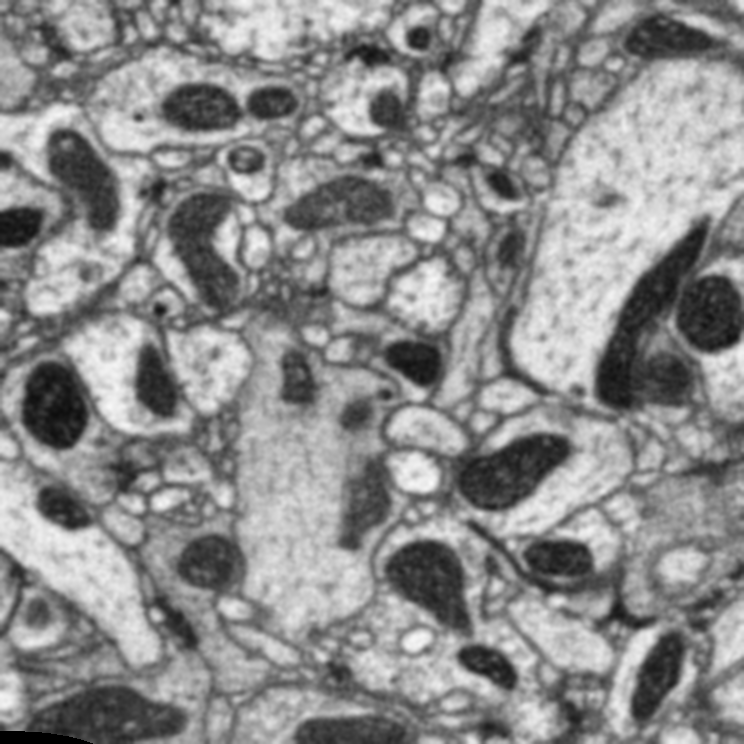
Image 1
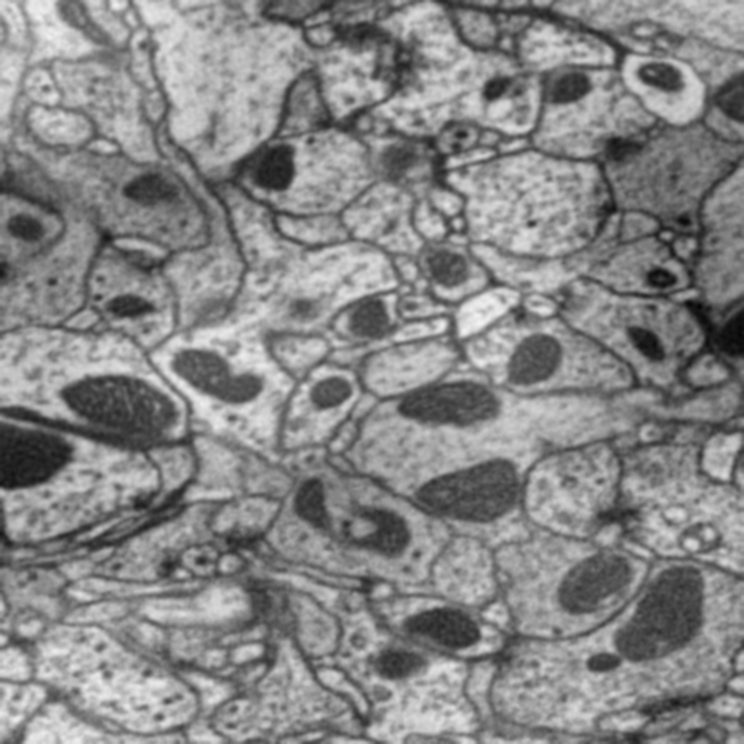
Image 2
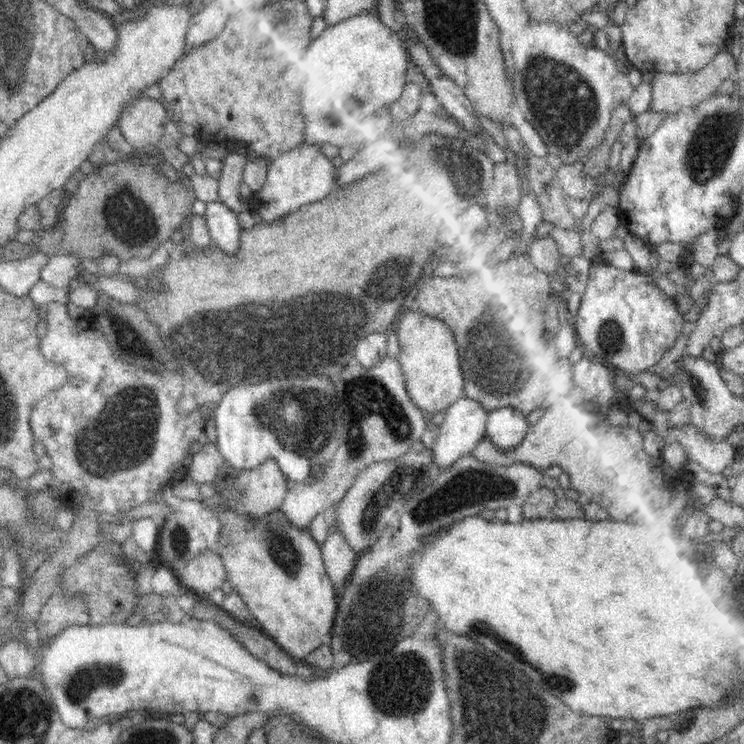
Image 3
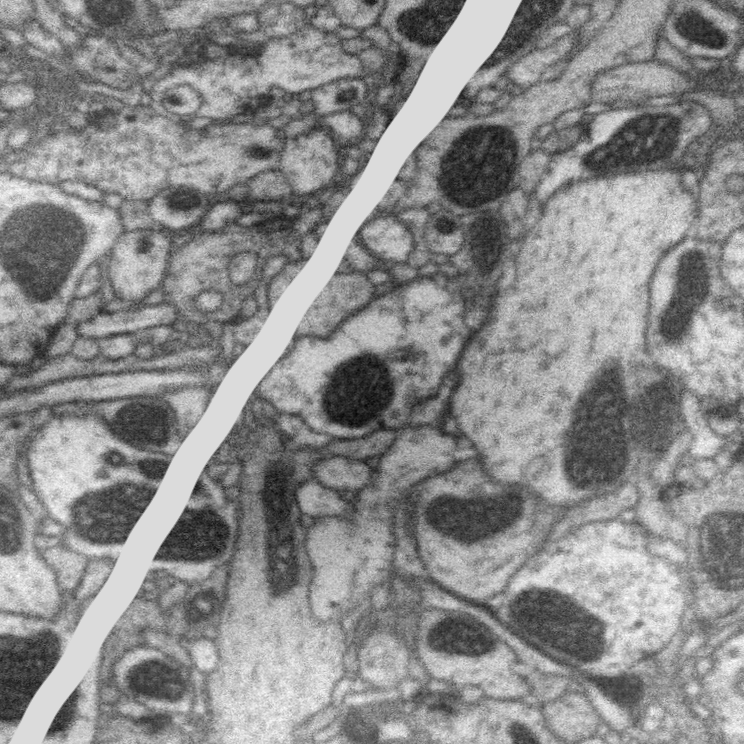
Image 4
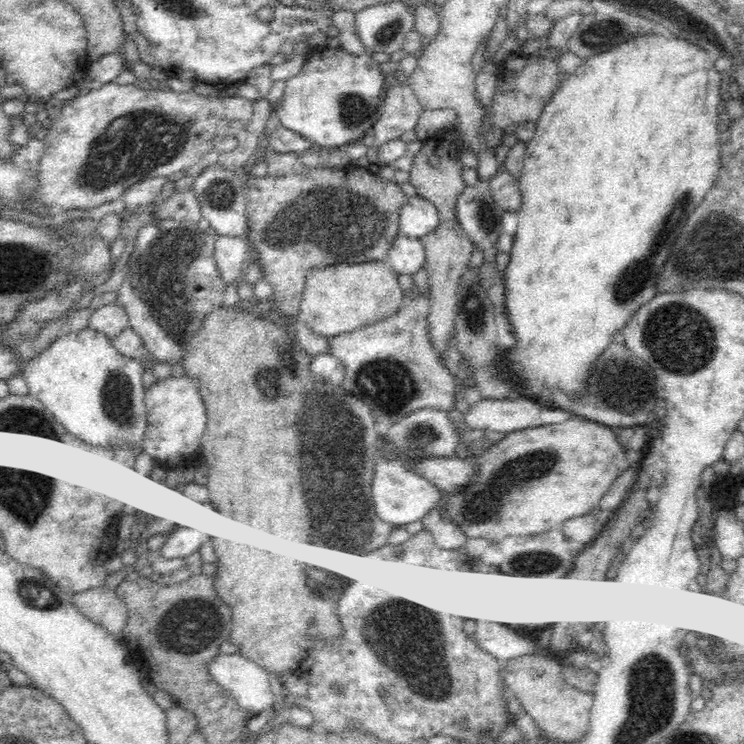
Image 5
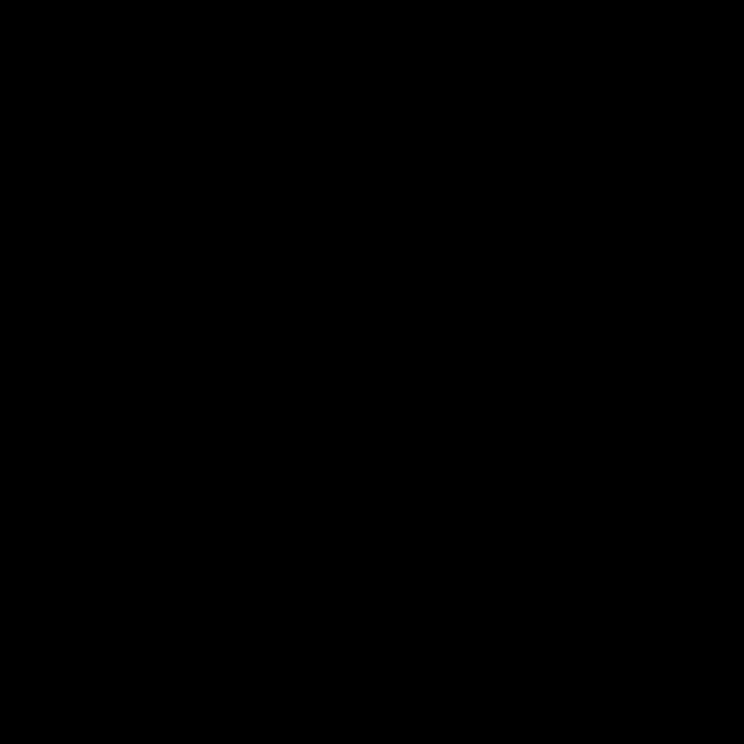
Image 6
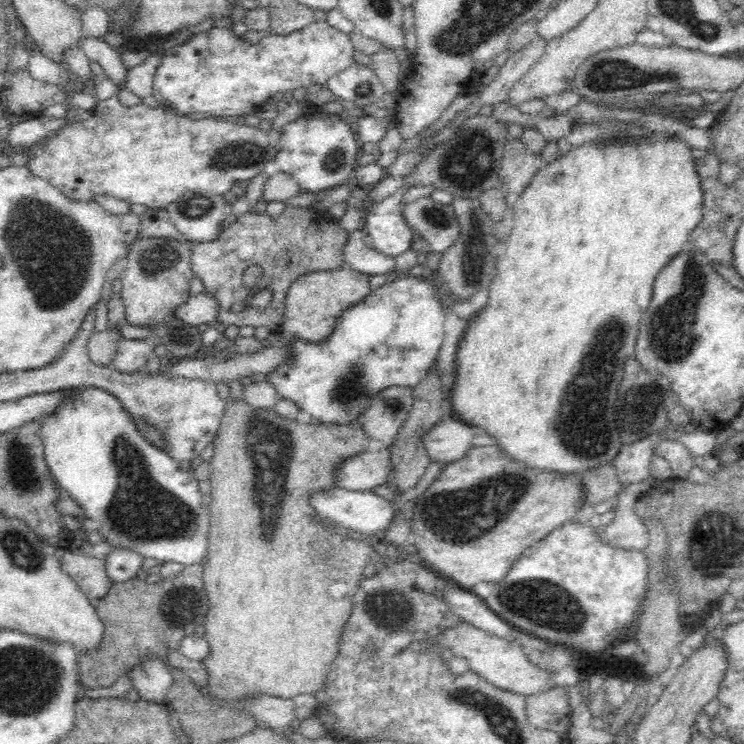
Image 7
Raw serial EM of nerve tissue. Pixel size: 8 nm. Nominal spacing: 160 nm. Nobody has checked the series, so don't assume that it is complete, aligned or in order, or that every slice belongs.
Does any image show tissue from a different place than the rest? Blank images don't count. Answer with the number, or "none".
2

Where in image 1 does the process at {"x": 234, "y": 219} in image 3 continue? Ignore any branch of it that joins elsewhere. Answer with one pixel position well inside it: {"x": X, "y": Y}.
{"x": 168, "y": 498}

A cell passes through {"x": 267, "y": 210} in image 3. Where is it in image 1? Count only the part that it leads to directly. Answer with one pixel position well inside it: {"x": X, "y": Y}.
{"x": 211, "y": 365}

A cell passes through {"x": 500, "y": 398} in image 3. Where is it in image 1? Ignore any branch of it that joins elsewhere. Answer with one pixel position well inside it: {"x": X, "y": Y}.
{"x": 313, "y": 197}

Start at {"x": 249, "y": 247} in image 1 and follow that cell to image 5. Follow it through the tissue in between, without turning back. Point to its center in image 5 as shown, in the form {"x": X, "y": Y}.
{"x": 232, "y": 254}

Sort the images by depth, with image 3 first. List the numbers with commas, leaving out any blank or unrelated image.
3, 5, 1, 7, 4

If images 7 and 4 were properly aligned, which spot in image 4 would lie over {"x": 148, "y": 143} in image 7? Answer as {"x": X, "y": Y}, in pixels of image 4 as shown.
{"x": 139, "y": 138}

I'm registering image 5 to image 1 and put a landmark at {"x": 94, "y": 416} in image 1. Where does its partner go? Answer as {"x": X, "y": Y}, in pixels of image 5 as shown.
{"x": 59, "y": 490}

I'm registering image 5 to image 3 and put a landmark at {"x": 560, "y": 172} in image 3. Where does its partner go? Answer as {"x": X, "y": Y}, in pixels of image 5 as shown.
{"x": 190, "y": 151}

